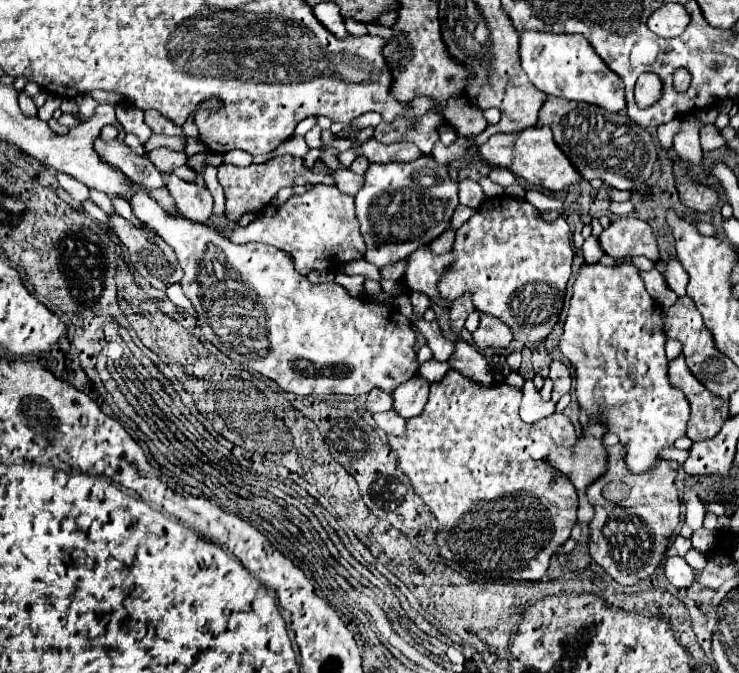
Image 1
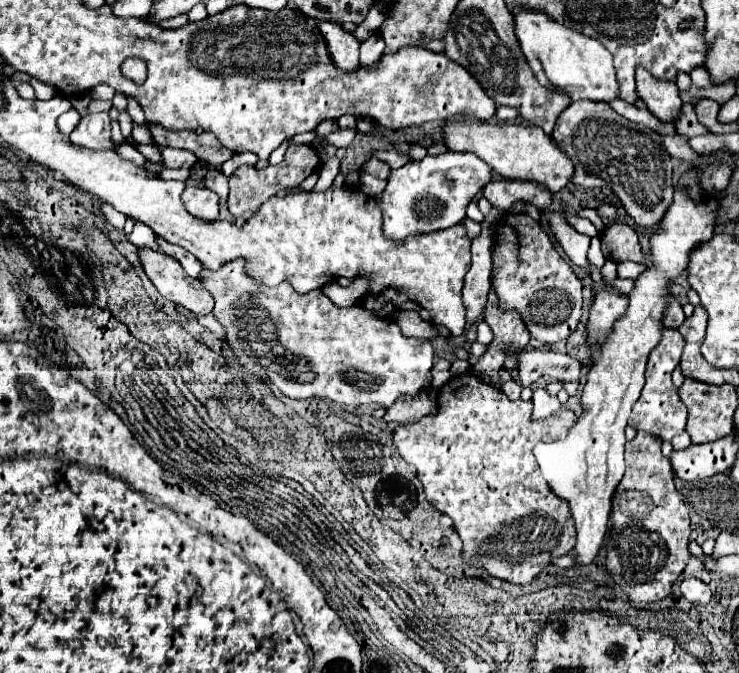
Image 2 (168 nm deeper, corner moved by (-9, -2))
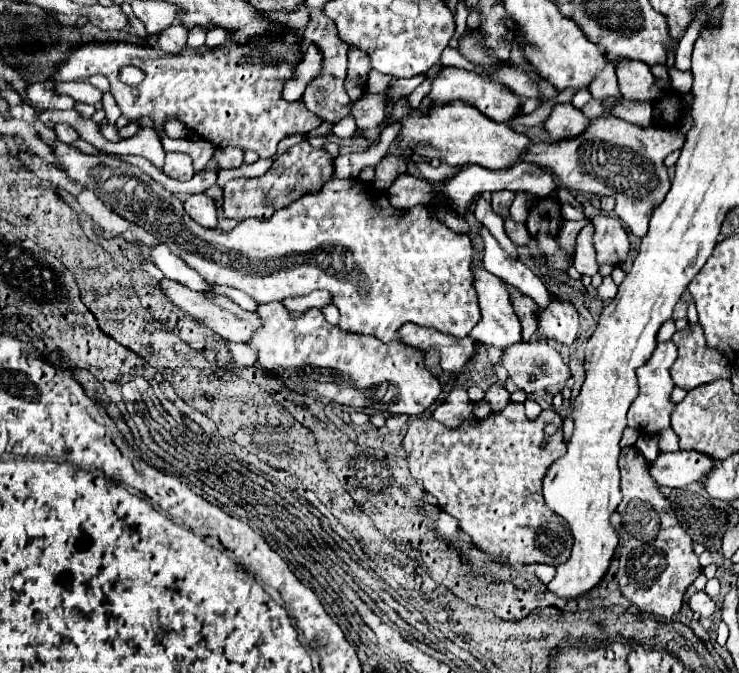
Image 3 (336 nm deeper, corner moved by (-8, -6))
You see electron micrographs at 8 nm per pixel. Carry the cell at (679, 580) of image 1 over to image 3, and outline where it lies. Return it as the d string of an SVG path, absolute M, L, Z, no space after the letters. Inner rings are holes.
M695 592L693 596L691 596L691 600L689 600L689 608L697 614L697 616L701 616L701 618L707 618L707 616L711 616L713 612L715 612L715 602L705 594L705 592Z

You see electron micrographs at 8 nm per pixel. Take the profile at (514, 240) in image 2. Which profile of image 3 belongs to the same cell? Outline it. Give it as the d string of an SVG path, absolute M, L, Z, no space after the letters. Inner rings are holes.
M551 300L547 310L539 314L539 328L537 332L545 338L553 338L565 346L571 346L579 328L579 314L577 310L563 300Z

